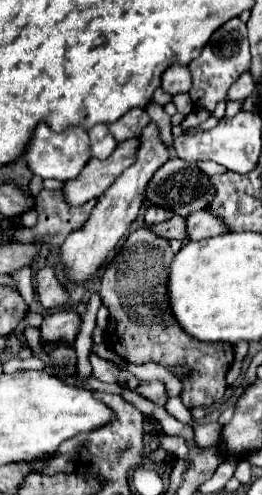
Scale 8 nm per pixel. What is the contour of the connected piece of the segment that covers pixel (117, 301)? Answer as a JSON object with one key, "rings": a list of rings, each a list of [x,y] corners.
{"rings":[[[138,228],[120,246],[114,260],[110,260],[102,274],[100,298],[110,312],[110,320],[104,332],[104,344],[116,352],[122,360],[130,364],[154,362],[172,368],[186,368],[188,374],[180,378],[182,382],[182,402],[186,408],[210,406],[224,396],[226,372],[232,366],[234,350],[232,344],[208,344],[190,338],[180,330],[168,308],[166,282],[168,268],[174,252],[166,238],[156,236],[148,228]]]}

